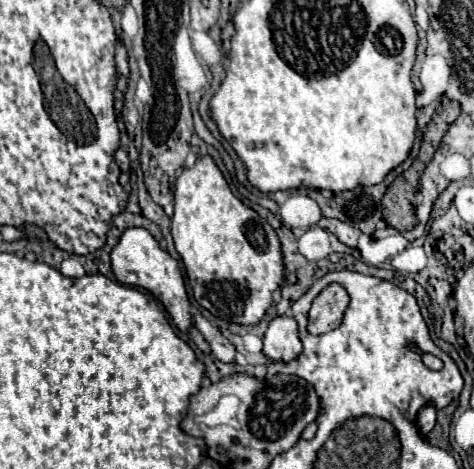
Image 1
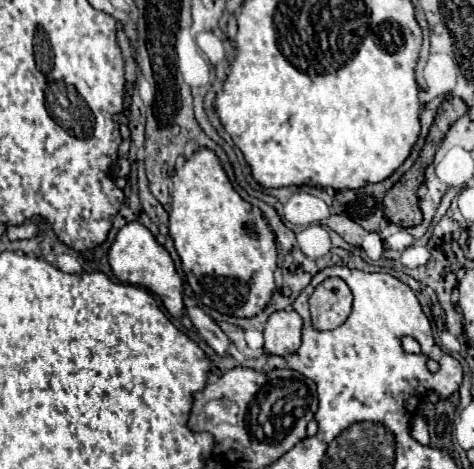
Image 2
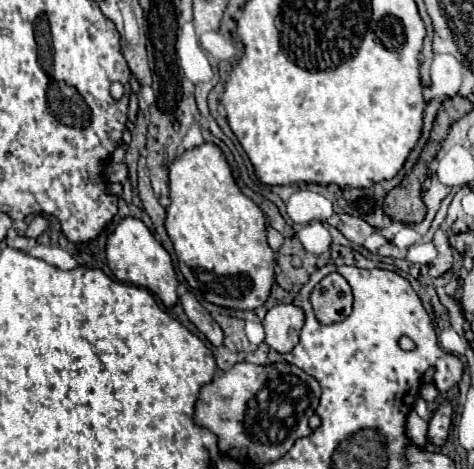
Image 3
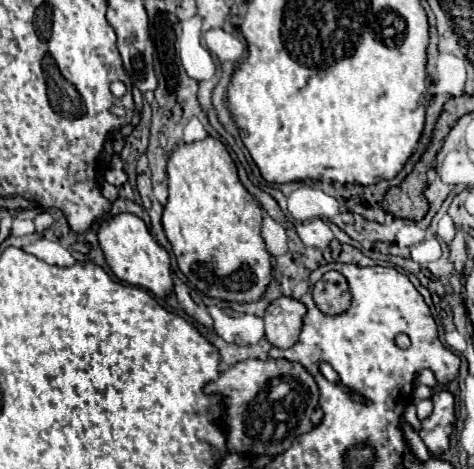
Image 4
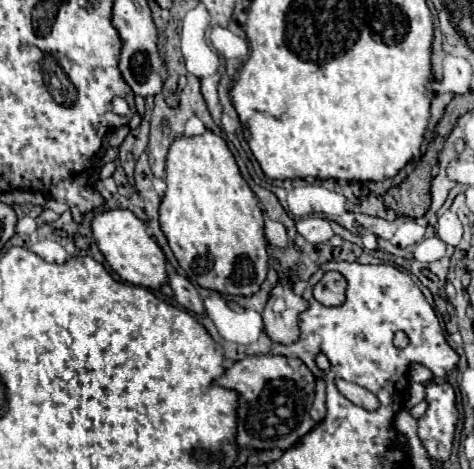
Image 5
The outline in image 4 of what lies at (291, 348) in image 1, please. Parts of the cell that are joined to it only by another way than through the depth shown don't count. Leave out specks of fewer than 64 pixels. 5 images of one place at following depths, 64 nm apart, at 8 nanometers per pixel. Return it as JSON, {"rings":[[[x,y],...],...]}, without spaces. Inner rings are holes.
{"rings":[[[280,296],[278,300],[274,300],[264,314],[266,340],[280,350],[292,348],[300,336],[304,314],[304,304],[294,298]]]}

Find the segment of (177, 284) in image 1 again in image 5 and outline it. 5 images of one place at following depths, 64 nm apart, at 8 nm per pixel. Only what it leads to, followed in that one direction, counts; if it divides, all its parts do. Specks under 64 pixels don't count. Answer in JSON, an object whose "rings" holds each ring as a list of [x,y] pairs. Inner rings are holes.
{"rings":[[[118,208],[96,214],[92,220],[92,234],[106,262],[122,280],[150,290],[160,290],[168,282],[166,256],[162,248],[154,242],[154,238],[148,236],[146,224],[140,218],[136,218],[130,210]]]}

